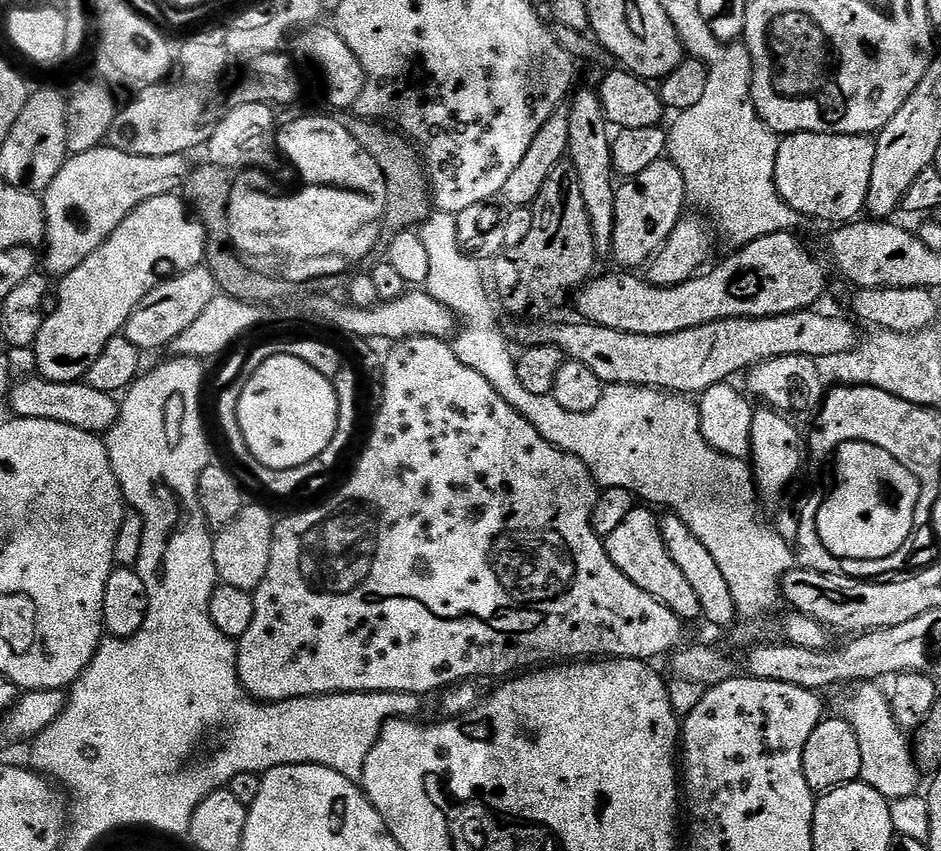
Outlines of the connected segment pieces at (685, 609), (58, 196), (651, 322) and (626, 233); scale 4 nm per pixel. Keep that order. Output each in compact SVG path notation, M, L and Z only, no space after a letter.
M633 506L621 524L603 537L604 549L608 552L610 562L614 562L614 566L618 566L618 570L622 570L622 574L626 574L630 582L634 582L634 586L646 590L646 594L665 604L681 620L699 621L701 614L698 594L694 594L694 589L690 587L690 582L686 582L682 570L674 566L674 558L670 558L666 542L660 533L660 520L651 510L653 511L648 506Z
M101 146L94 150L69 155L62 170L58 170L54 182L50 182L50 186L42 194L46 218L44 235L46 249L48 248L48 253L42 256L43 267L45 264L49 268L47 271L53 277L56 275L56 278L63 278L66 274L70 274L70 270L82 266L82 262L86 262L86 258L90 258L90 254L94 254L94 250L98 250L98 246L102 246L102 242L106 242L106 238L110 238L110 234L118 230L120 223L135 208L142 206L142 202L150 198L179 193L185 187L190 175L188 160L187 155L179 156L178 154L131 156L111 146Z
M795 231L775 232L743 245L733 256L728 256L709 276L697 274L691 280L669 288L659 288L647 279L639 280L636 274L617 271L617 276L600 276L589 279L575 293L574 304L580 311L581 321L597 324L610 330L639 336L678 334L678 330L694 330L694 326L706 326L715 320L726 318L770 318L782 314L794 314L811 309L824 292L824 272L820 264L808 253L808 248L796 237Z
M662 158L658 162L646 166L646 170L642 170L642 174L625 179L623 183L616 189L611 259L617 260L621 269L636 270L639 264L641 266L647 265L656 253L664 247L665 242L668 241L668 235L672 233L676 223L685 215L684 183L678 166L674 166L672 161L667 158Z

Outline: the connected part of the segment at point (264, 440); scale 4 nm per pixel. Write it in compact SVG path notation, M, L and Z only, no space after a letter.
M278 356L262 362L262 366L254 371L240 395L237 414L247 455L262 466L290 470L306 466L306 462L318 458L318 454L330 446L338 426L338 398L332 380L323 377L314 367L302 362L301 358Z

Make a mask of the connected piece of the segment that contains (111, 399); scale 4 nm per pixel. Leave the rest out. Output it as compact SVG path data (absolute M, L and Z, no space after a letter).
M37 374L26 380L16 380L11 385L6 403L12 407L11 415L16 418L42 418L50 422L62 422L78 430L107 434L116 425L120 413L120 400L111 392L94 390L86 382L59 384L50 382Z

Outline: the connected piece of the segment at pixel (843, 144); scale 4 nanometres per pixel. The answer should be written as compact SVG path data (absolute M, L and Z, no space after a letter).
M793 132L785 135L778 146L776 189L801 217L813 216L816 220L829 220L832 226L843 226L865 211L875 153L872 136Z

